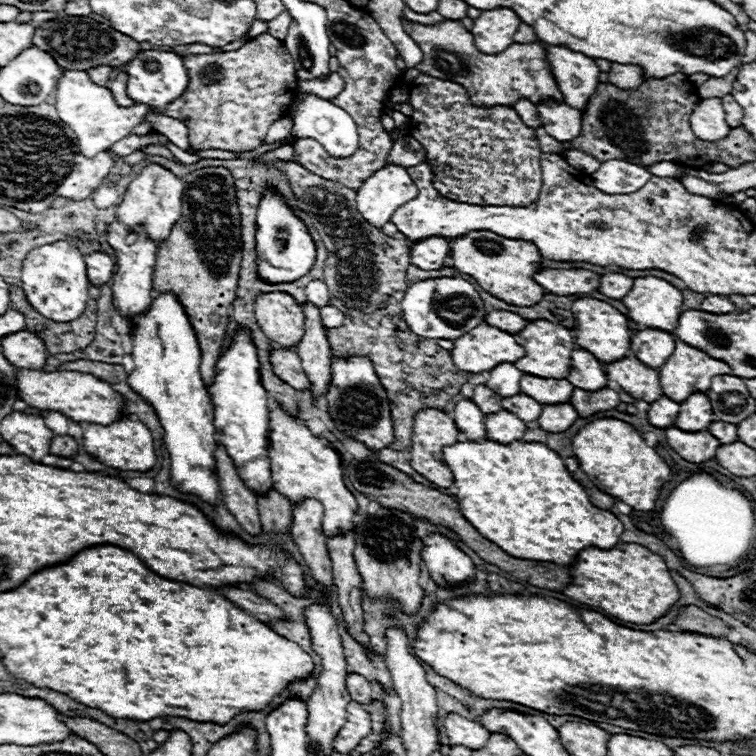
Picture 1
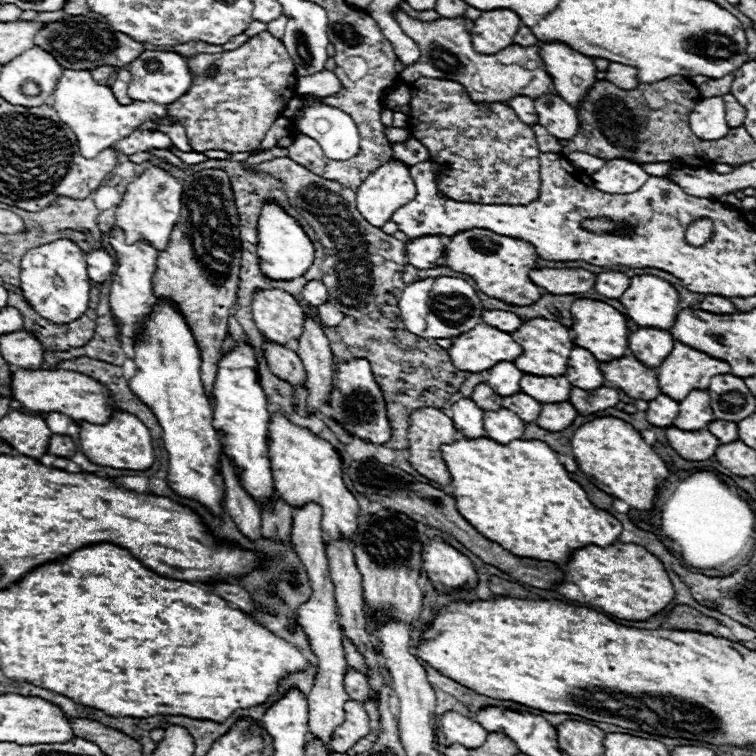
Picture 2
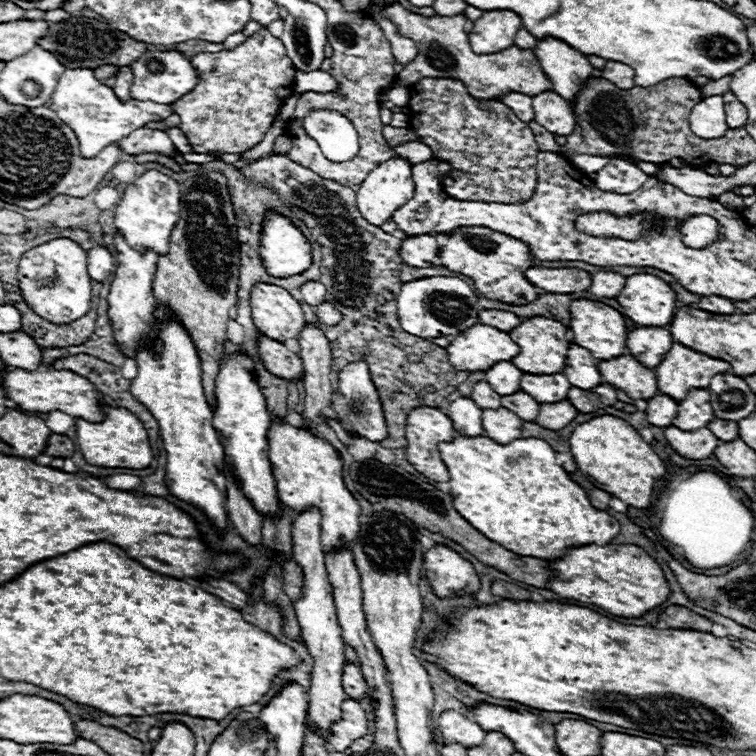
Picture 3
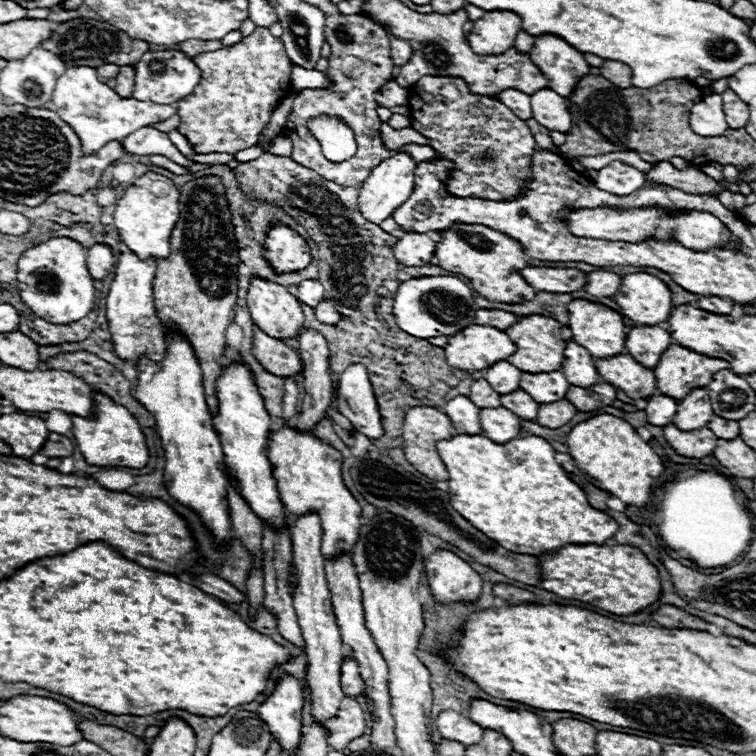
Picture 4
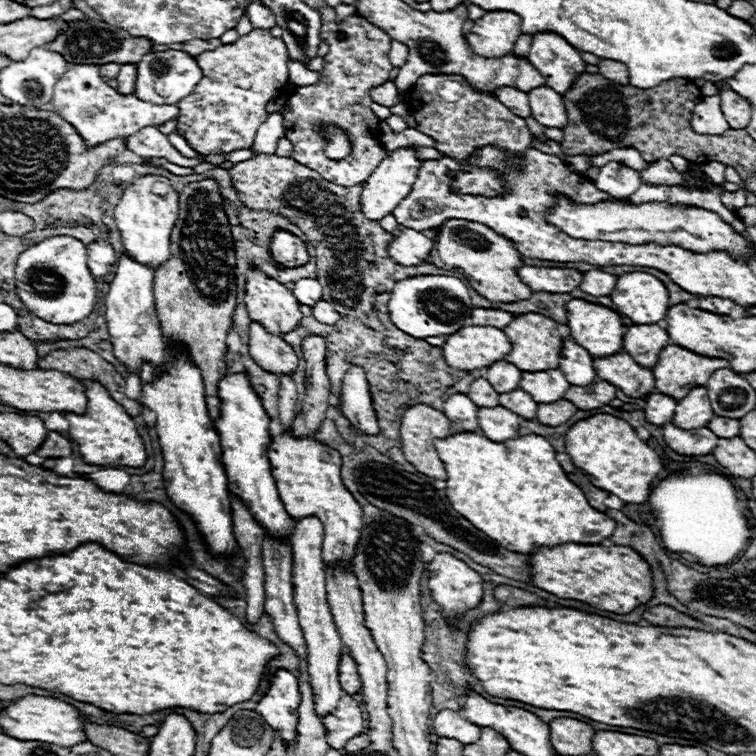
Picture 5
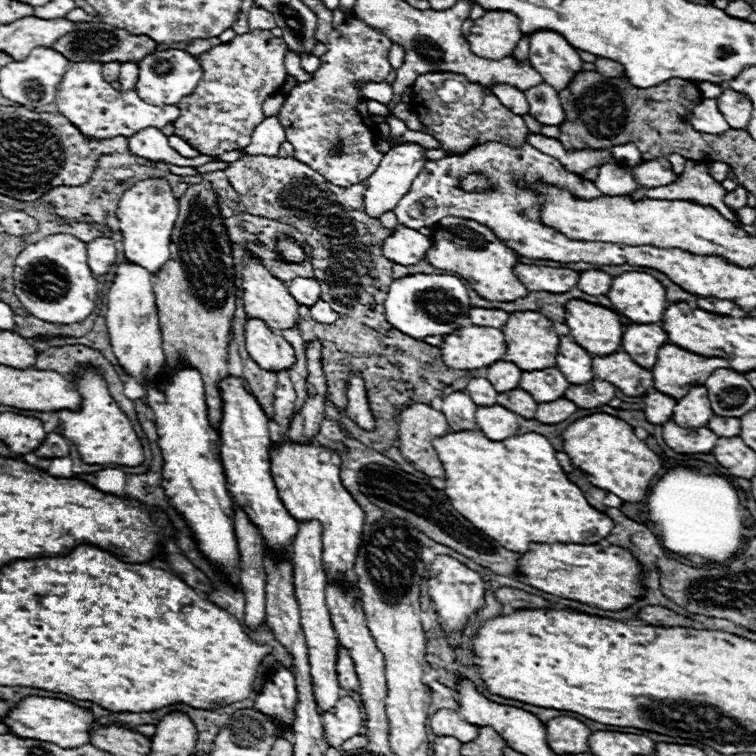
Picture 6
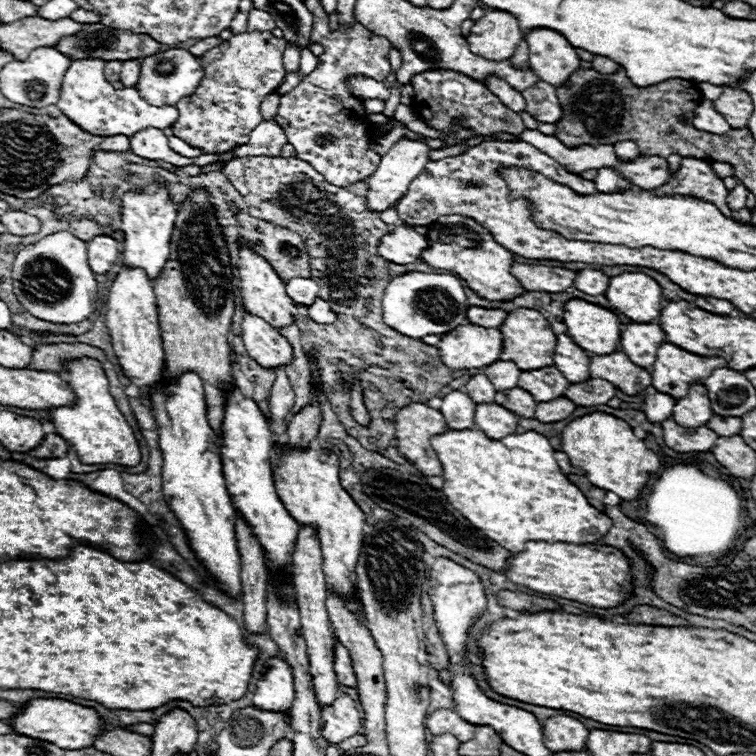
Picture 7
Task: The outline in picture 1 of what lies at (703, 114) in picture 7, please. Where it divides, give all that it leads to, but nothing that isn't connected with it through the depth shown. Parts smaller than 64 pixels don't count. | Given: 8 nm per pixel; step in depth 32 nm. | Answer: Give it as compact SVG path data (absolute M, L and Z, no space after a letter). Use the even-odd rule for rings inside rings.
M702 98L690 116L690 126L694 134L702 140L716 141L724 138L730 128L724 122L722 100Z

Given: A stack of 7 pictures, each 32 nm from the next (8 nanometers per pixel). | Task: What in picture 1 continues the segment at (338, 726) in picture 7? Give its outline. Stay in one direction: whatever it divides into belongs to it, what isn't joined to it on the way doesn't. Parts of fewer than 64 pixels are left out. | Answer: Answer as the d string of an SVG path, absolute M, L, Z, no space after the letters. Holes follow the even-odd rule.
M350 702L346 706L346 724L344 728L340 728L336 740L334 740L334 750L340 754L350 754L362 738L366 738L368 734L372 734L372 726L370 726L370 714L358 704L358 702Z

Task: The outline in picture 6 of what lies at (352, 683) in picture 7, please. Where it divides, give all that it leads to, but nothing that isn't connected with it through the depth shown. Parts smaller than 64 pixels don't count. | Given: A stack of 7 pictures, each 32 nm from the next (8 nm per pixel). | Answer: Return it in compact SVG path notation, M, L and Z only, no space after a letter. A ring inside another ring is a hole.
M340 648L338 652L338 664L336 664L336 672L338 672L338 682L344 690L348 692L356 692L360 688L360 680L356 676L356 670L354 670L354 662L348 654L346 648Z

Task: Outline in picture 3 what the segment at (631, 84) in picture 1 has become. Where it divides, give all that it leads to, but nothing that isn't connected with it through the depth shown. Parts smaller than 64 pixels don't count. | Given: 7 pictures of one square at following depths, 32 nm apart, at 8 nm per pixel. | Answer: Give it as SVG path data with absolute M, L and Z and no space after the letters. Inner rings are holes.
M608 62L606 68L602 70L604 78L610 80L612 84L616 84L622 90L630 90L634 88L634 70L626 64L618 64L618 62Z

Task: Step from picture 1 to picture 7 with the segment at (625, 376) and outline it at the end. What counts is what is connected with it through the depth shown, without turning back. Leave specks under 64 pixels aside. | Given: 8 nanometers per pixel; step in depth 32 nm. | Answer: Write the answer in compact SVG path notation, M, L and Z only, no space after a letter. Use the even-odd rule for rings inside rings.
M612 352L610 356L590 356L590 376L610 380L628 396L642 394L652 386L652 376L644 368L636 366L624 352Z

